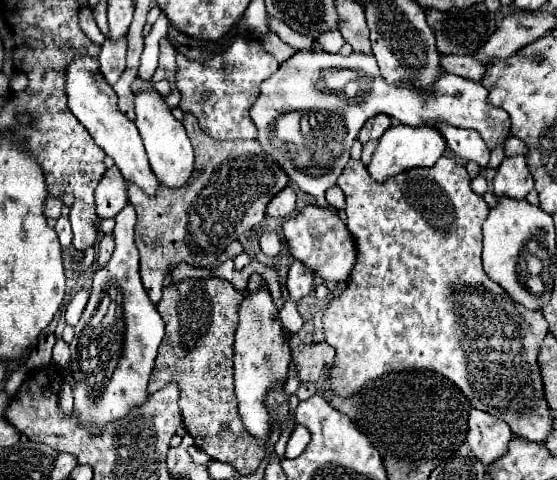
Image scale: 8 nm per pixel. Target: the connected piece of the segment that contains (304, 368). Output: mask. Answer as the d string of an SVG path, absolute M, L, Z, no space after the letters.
M298 335L290 337L290 353L292 359L298 365L298 377L302 383L310 381L314 385L320 383L320 377L324 377L324 371L332 367L334 347L326 341L322 343L310 343L306 345Z

